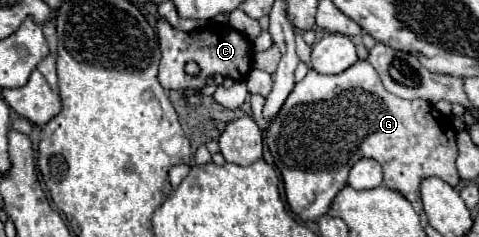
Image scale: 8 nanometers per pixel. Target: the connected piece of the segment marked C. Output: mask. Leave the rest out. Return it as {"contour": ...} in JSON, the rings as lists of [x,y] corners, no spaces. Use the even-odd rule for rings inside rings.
{"contour":[[[158,19],[158,45],[162,51],[158,81],[168,91],[186,91],[186,89],[200,89],[206,85],[208,77],[222,75],[232,81],[246,81],[252,69],[252,43],[230,25],[208,25],[196,31],[180,31],[174,29],[166,19]],[[186,61],[196,61],[200,65],[198,77],[188,77],[184,73]]]}

